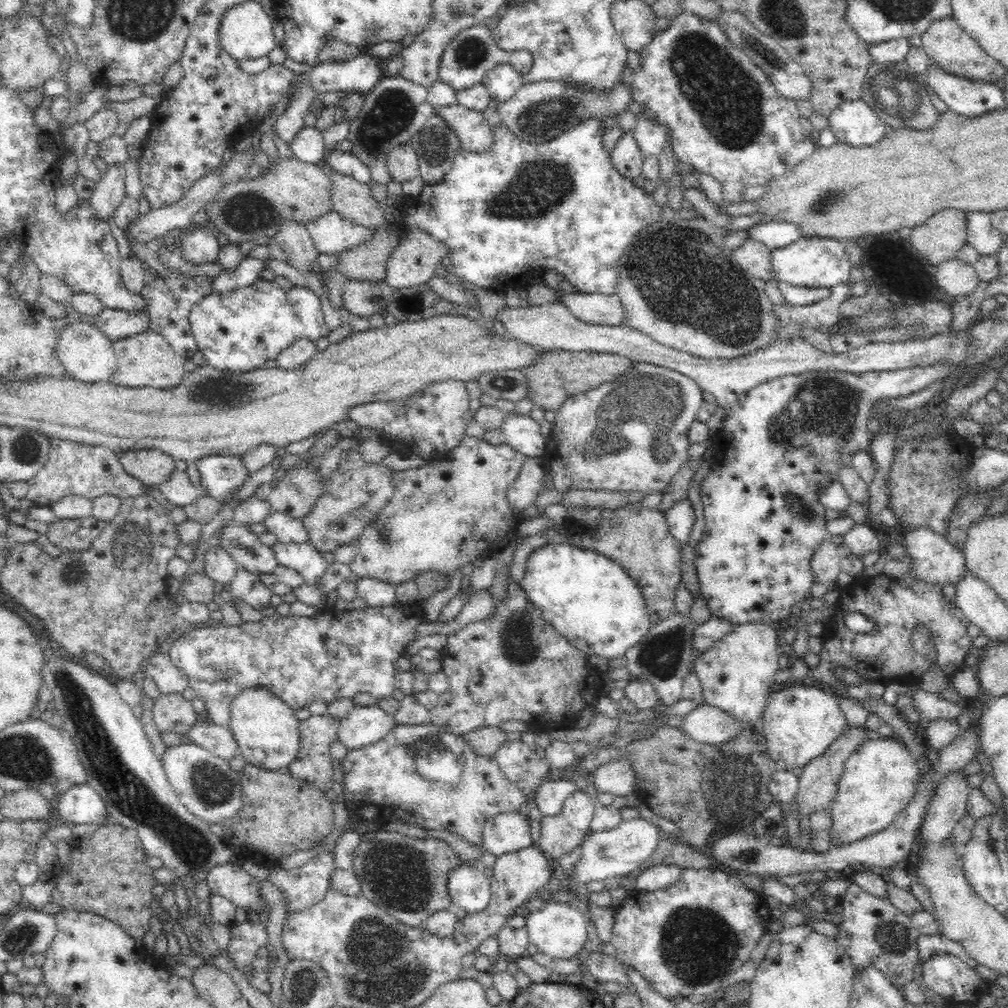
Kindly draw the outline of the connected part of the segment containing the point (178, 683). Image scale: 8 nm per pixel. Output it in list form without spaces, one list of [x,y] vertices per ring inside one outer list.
[[[157,650],[144,664],[143,674],[151,677],[162,695],[188,694],[187,676],[171,661],[169,653]]]

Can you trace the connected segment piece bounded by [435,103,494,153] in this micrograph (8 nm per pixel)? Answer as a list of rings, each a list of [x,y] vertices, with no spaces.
[[[458,103],[435,109],[435,113],[441,114],[457,132],[461,147],[476,153],[486,152],[493,145],[493,127],[484,118],[483,112]]]

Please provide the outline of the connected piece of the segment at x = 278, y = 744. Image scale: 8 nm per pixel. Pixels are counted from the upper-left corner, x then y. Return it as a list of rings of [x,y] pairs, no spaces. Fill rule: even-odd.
[[[264,687],[243,690],[230,705],[231,729],[238,752],[246,763],[267,770],[288,767],[298,757],[301,747],[299,720],[281,698]]]

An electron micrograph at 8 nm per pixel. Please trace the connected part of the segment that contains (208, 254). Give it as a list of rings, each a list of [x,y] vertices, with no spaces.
[[[191,227],[190,232],[181,234],[182,257],[190,265],[199,265],[217,260],[220,244],[217,236],[201,228]]]

